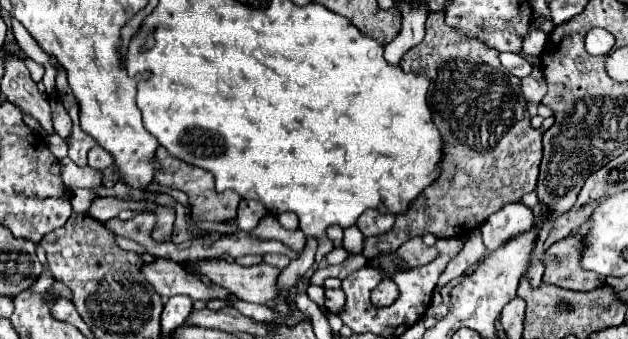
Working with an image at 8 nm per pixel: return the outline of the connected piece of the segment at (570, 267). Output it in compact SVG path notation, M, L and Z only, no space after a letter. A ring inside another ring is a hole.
M568 236L552 244L544 252L546 270L542 280L566 290L580 290L580 292L600 288L604 284L604 278L594 276L594 272L582 272L582 268L578 268L578 248L582 248L578 236Z

